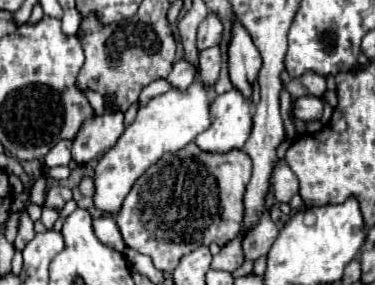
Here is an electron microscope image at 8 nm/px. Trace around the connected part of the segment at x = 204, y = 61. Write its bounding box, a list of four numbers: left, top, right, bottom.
[199,46,221,86]

